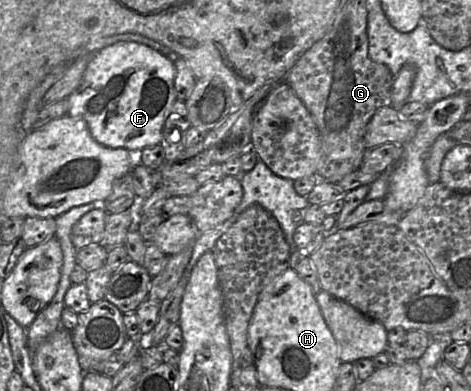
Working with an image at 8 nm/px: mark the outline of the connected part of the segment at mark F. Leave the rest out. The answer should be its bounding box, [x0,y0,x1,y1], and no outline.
[68,41,177,150]

